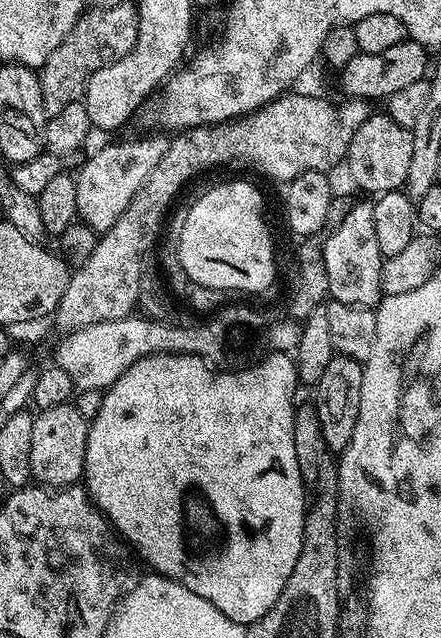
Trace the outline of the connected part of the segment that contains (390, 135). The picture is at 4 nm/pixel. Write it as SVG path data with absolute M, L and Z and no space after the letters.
M370 114L367 122L355 130L355 138L351 138L347 165L349 176L362 188L365 194L395 192L405 188L407 170L411 163L412 131L399 122L395 122L388 114Z

